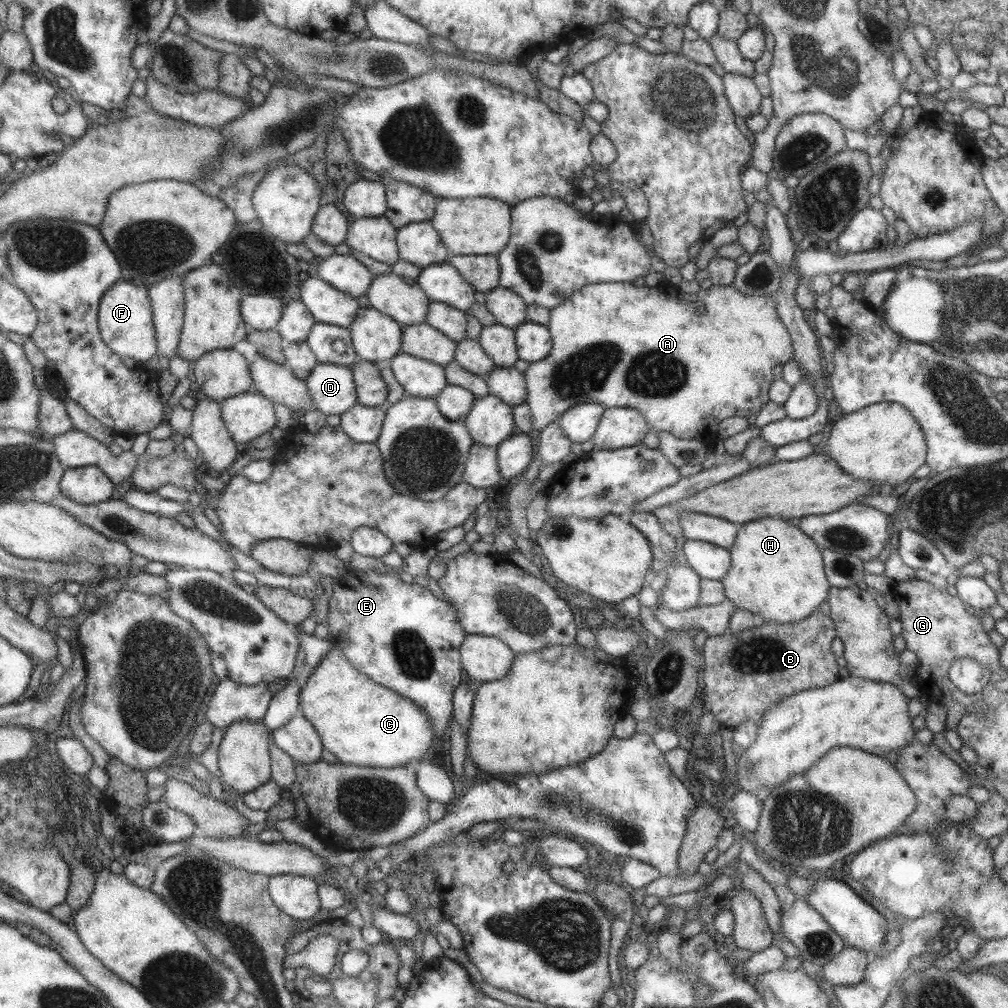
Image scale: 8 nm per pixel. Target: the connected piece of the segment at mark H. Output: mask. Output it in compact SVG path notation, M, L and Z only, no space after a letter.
M757 518L738 527L733 544L728 549L730 567L721 578L724 597L728 598L735 609L746 610L755 614L758 622L788 622L807 618L819 609L819 604L828 597L830 584L827 582L820 549L806 534L795 525L781 518Z

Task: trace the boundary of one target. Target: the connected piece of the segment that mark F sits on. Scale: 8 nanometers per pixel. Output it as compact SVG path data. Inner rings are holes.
M129 282L113 283L101 295L97 325L102 341L121 358L132 358L138 364L157 354L155 329L152 322L151 302L146 287Z

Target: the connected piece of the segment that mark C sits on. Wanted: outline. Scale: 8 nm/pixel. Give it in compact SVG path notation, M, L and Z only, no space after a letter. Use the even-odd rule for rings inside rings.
M336 645L309 673L298 694L298 709L316 730L322 747L346 765L393 768L416 764L409 760L430 758L437 747L427 715L409 698L378 686L352 668Z

